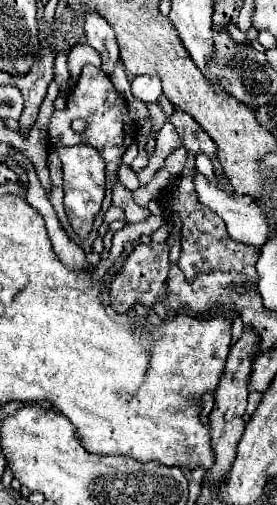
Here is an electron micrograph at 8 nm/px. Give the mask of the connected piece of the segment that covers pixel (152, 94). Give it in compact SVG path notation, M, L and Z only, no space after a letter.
M140 75L132 81L132 95L144 103L156 101L162 95L162 85L158 75Z

